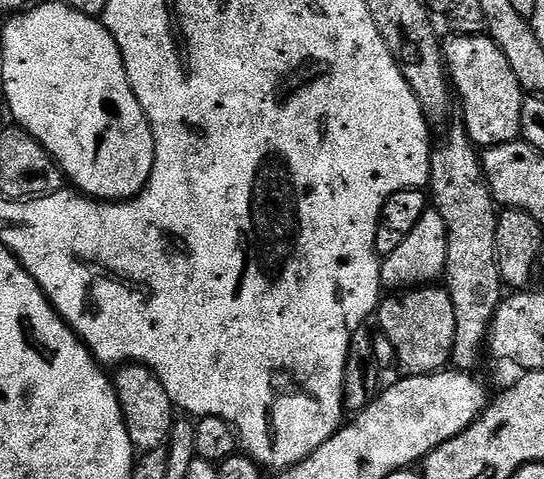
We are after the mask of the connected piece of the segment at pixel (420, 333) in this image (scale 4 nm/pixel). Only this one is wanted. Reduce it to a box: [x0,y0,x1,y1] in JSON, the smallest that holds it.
[375,286,456,375]

